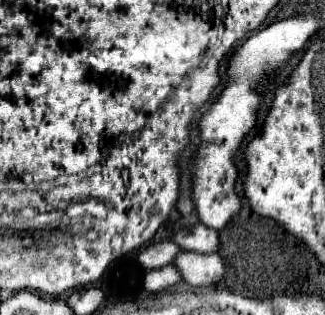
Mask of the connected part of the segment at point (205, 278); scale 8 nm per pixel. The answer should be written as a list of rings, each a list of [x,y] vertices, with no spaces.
[[[183,251],[175,261],[173,261],[181,273],[183,279],[189,285],[205,287],[213,285],[223,279],[225,275],[225,261],[219,253],[195,253],[195,251]]]

